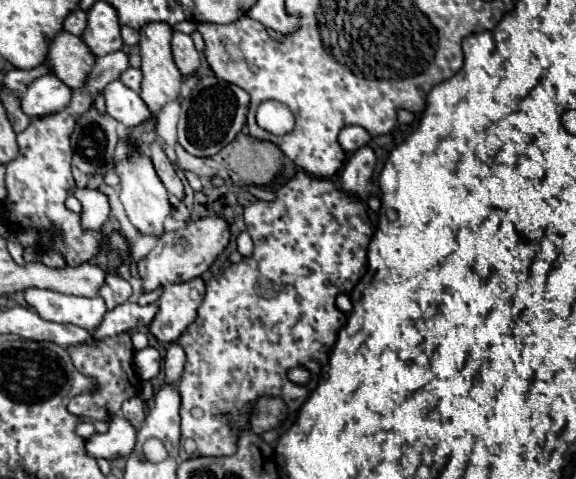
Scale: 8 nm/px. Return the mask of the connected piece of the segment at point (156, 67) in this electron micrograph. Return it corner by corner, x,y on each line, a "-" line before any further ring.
150,22
144,28
140,28
140,56
142,56
142,72
144,72
144,80
142,80
142,90
140,96
144,98
144,102
148,102
148,108
152,110
152,114
158,114
158,110
174,100
180,94
180,82
182,82
182,74
176,68
174,60
172,60
172,52
170,52
170,38
172,38
172,26
164,24
164,22

